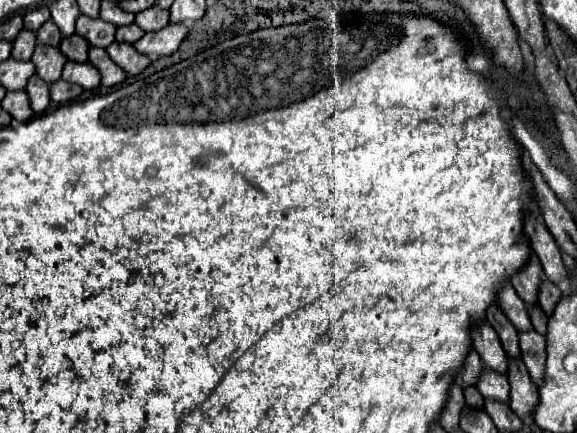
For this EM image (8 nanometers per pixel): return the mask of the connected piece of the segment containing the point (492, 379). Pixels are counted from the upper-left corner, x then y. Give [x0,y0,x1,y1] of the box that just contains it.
[477,367,509,403]

